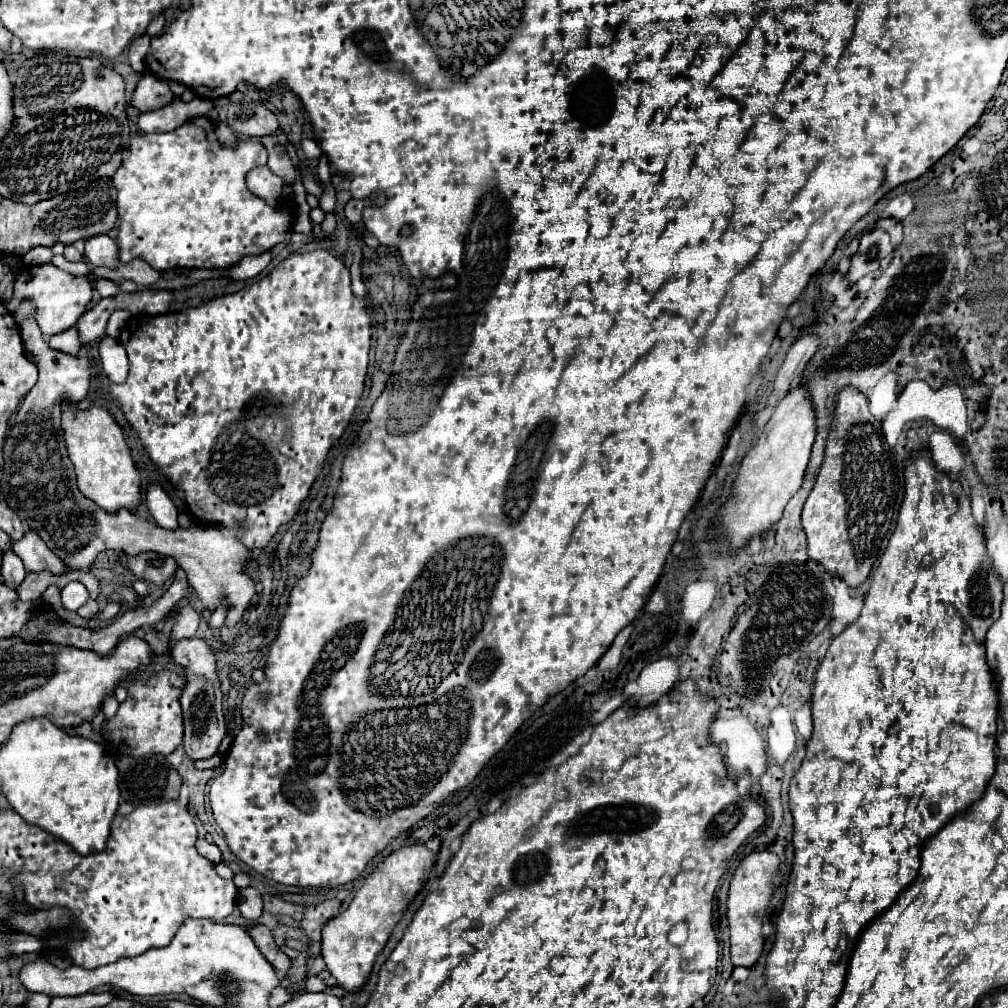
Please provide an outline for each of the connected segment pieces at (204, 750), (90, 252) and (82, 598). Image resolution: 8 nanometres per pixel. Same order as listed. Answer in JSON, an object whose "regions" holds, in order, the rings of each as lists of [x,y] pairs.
{"regions":[[[[182,639],[178,643],[170,641],[170,645],[172,645],[172,659],[178,665],[186,667],[186,683],[180,695],[180,703],[184,711],[184,751],[192,761],[212,757],[220,741],[228,733],[224,707],[222,707],[220,679],[216,671],[216,655],[202,639]]],[[[108,235],[88,237],[86,239],[86,247],[84,247],[84,255],[96,267],[100,267],[100,265],[114,267],[114,265],[118,265],[116,241],[112,237],[108,237]]],[[[70,581],[64,589],[62,589],[62,605],[68,611],[76,611],[80,609],[84,603],[88,601],[88,591],[80,581]]]]}

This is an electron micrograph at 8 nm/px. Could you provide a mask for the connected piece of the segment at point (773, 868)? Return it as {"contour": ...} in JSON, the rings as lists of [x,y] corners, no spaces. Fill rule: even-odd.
{"contour":[[[752,851],[748,857],[742,859],[738,865],[732,881],[730,881],[730,895],[728,895],[728,923],[730,923],[730,955],[734,967],[752,967],[764,949],[764,915],[770,905],[774,893],[774,877],[778,873],[778,855],[770,851]]]}

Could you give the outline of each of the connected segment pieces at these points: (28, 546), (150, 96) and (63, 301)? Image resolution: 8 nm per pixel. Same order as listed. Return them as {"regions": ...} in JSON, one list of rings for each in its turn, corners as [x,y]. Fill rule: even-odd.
{"regions":[[[[30,529],[24,533],[24,537],[12,545],[14,553],[22,559],[26,571],[50,571],[54,575],[62,575],[68,569],[62,565],[62,561],[46,547],[46,543],[40,539],[40,535]]],[[[144,75],[134,89],[130,103],[140,113],[146,113],[146,111],[154,111],[154,109],[168,105],[172,101],[172,97],[174,97],[174,93],[170,91],[166,81],[160,81],[154,75]]],[[[52,263],[44,265],[22,265],[16,271],[16,281],[14,281],[14,295],[8,303],[8,309],[18,309],[22,301],[32,301],[36,309],[36,321],[42,331],[42,335],[52,337],[56,333],[62,333],[70,327],[76,325],[78,317],[86,311],[88,303],[92,301],[92,283],[88,277],[76,277],[72,273],[66,273]]]]}

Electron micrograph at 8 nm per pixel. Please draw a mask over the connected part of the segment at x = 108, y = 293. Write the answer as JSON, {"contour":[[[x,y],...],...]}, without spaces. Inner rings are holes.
{"contour":[[[98,279],[95,282],[95,289],[102,297],[114,297],[120,293],[120,287],[109,279]]]}

